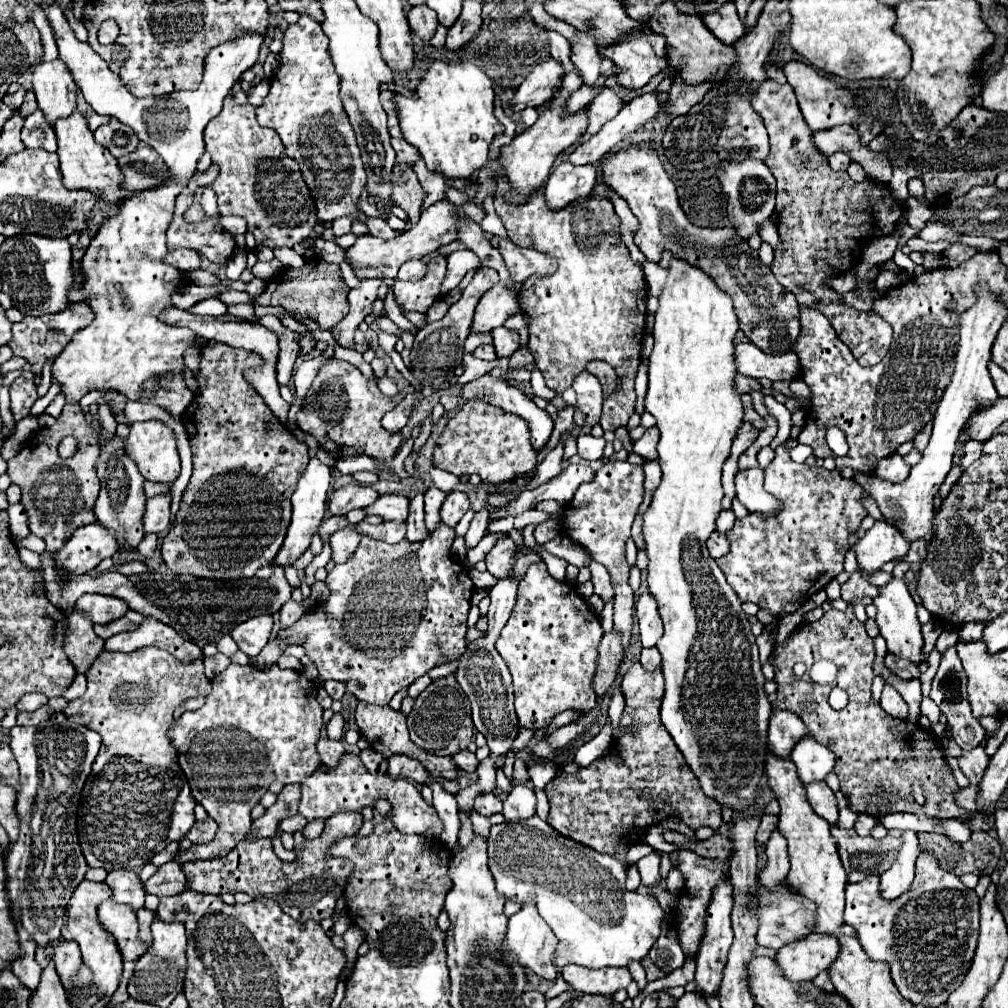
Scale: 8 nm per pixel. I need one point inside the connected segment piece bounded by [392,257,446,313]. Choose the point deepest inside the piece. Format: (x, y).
(419, 295)

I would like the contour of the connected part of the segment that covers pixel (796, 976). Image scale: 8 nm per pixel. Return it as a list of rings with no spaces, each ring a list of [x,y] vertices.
[[[810,933],[792,945],[784,945],[776,951],[776,965],[782,969],[788,981],[812,981],[820,971],[828,969],[828,965],[838,955],[838,941],[832,935]]]

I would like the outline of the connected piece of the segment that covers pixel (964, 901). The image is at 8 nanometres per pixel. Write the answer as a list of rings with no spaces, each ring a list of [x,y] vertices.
[[[922,851],[916,859],[916,877],[906,893],[902,893],[896,901],[884,901],[878,891],[880,879],[870,875],[858,883],[846,885],[846,911],[844,921],[854,927],[856,937],[872,961],[884,961],[890,965],[892,979],[902,997],[910,1003],[922,1003],[926,1007],[940,1007],[946,1003],[952,989],[960,985],[960,979],[966,975],[972,963],[972,955],[978,941],[978,895],[974,889],[966,889],[962,881],[942,869],[936,863],[936,855],[930,851]]]

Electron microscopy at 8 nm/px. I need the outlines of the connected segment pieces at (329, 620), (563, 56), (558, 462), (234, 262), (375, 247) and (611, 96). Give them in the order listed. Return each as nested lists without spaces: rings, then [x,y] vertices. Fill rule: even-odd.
[[[442,521],[438,523],[438,527],[434,531],[428,531],[426,539],[418,541],[418,543],[410,543],[408,539],[396,543],[396,545],[390,545],[386,541],[376,541],[374,537],[368,537],[368,535],[362,535],[362,541],[358,545],[358,549],[350,555],[350,559],[346,563],[338,563],[334,565],[334,569],[330,571],[328,579],[326,579],[326,585],[330,589],[330,595],[328,599],[316,607],[314,611],[308,611],[304,613],[296,625],[288,627],[288,629],[280,629],[278,631],[278,639],[286,639],[290,635],[296,635],[296,633],[304,633],[306,639],[302,643],[302,647],[306,649],[306,655],[318,665],[320,669],[320,677],[322,679],[336,679],[336,681],[342,681],[346,683],[346,691],[352,693],[354,697],[358,697],[360,701],[364,703],[376,703],[376,705],[388,705],[390,699],[394,697],[394,693],[398,693],[402,687],[408,687],[410,683],[414,683],[418,677],[422,677],[424,673],[428,673],[428,669],[436,667],[438,665],[438,657],[444,655],[448,661],[460,657],[466,649],[466,617],[468,617],[468,609],[470,609],[470,597],[472,597],[472,591],[474,591],[474,583],[472,579],[468,577],[468,571],[464,569],[462,563],[454,561],[452,555],[450,555],[450,547],[452,547],[452,541],[456,537],[456,531],[454,527],[448,527],[444,525]]]
[[[548,31],[548,39],[550,39],[550,53],[554,57],[558,57],[564,71],[570,73],[574,69],[574,65],[570,61],[570,43],[558,31]]]
[[[560,441],[558,447],[552,449],[552,451],[546,455],[546,459],[542,461],[542,465],[536,469],[536,475],[534,475],[532,481],[528,483],[528,489],[538,487],[538,485],[542,485],[544,481],[550,481],[550,477],[554,477],[556,473],[560,473],[560,469],[562,469],[562,451],[564,451],[564,445],[562,445],[562,441]]]
[[[236,249],[236,253],[230,257],[228,261],[228,269],[226,269],[226,277],[236,281],[240,279],[240,273],[246,267],[246,249]]]
[[[438,201],[436,205],[430,205],[426,211],[422,211],[420,221],[410,227],[410,231],[400,233],[392,241],[384,241],[372,235],[362,235],[356,239],[356,243],[346,249],[346,261],[350,263],[354,275],[358,279],[370,279],[370,277],[390,277],[394,279],[398,273],[398,267],[410,259],[422,259],[428,253],[434,253],[440,245],[452,243],[456,239],[456,223],[454,217],[462,215],[458,207],[454,207],[450,201]]]
[[[610,87],[598,89],[598,95],[592,99],[592,105],[590,105],[590,109],[588,109],[590,125],[588,125],[586,133],[584,133],[574,145],[584,143],[590,135],[598,133],[606,121],[610,121],[612,117],[618,115],[618,111],[620,111],[622,105],[624,105],[624,101],[620,99],[620,95],[618,95],[614,89],[610,89]]]

